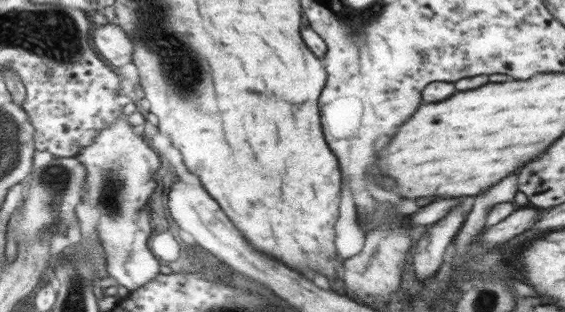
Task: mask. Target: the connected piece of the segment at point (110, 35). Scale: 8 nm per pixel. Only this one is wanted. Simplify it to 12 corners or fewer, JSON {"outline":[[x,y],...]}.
{"outline":[[117,21],[98,26],[97,51],[118,68],[134,63],[136,42]]}

